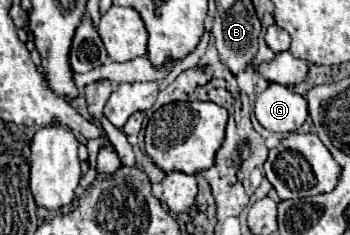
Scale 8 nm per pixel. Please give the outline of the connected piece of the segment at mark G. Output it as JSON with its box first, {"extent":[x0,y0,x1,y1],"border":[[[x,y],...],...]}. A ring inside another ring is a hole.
{"extent":[255,83,307,131],"border":[[[271,83],[255,101],[255,117],[267,131],[297,131],[307,119],[307,101],[285,85]]]}

